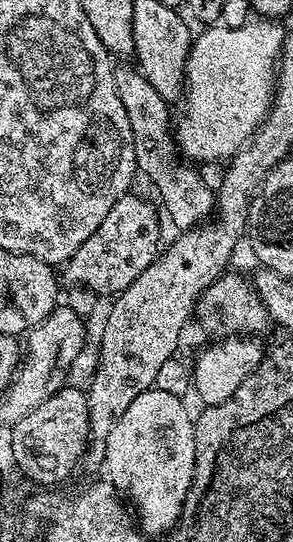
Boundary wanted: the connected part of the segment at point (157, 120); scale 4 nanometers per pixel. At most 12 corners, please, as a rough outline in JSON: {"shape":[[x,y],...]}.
{"shape":[[115,65],[138,170],[178,232],[215,213],[201,169],[180,157],[171,103],[137,65]]}

